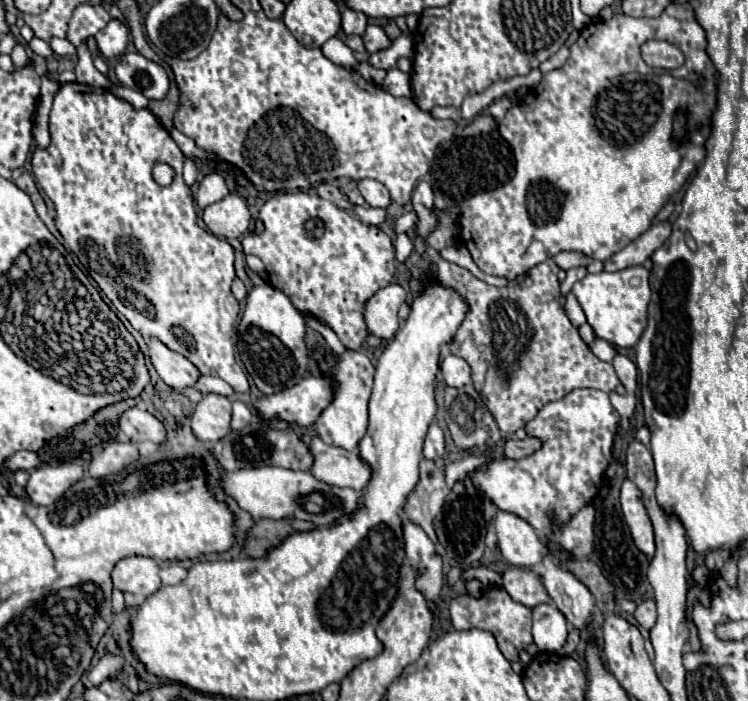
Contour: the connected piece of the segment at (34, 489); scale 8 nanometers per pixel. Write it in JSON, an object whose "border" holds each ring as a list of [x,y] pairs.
{"border":[[[61,463],[55,467],[43,465],[31,473],[25,493],[35,505],[51,505],[81,477],[83,469],[73,463]]]}

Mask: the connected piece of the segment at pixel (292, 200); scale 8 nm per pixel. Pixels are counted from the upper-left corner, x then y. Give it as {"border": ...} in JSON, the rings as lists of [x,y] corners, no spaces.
{"border":[[[279,193],[273,195],[259,211],[263,221],[261,233],[249,233],[243,237],[245,255],[257,255],[267,269],[269,283],[283,291],[299,313],[307,317],[317,317],[321,323],[329,325],[347,349],[359,349],[367,337],[367,325],[363,321],[365,303],[383,287],[393,281],[395,275],[395,249],[387,233],[375,225],[367,225],[357,217],[349,215],[345,209],[309,193]]]}

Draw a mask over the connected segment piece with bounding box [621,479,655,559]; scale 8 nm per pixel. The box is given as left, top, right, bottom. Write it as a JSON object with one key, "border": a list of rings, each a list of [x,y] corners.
{"border":[[[629,479],[621,487],[621,509],[627,519],[629,531],[633,535],[635,545],[651,559],[655,555],[655,541],[653,541],[653,525],[641,501],[641,493],[635,483]]]}

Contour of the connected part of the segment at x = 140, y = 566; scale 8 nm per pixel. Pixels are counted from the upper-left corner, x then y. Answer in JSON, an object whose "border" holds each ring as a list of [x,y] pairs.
{"border":[[[127,557],[121,559],[113,569],[115,589],[129,591],[137,597],[149,597],[161,587],[159,563],[151,557]]]}

